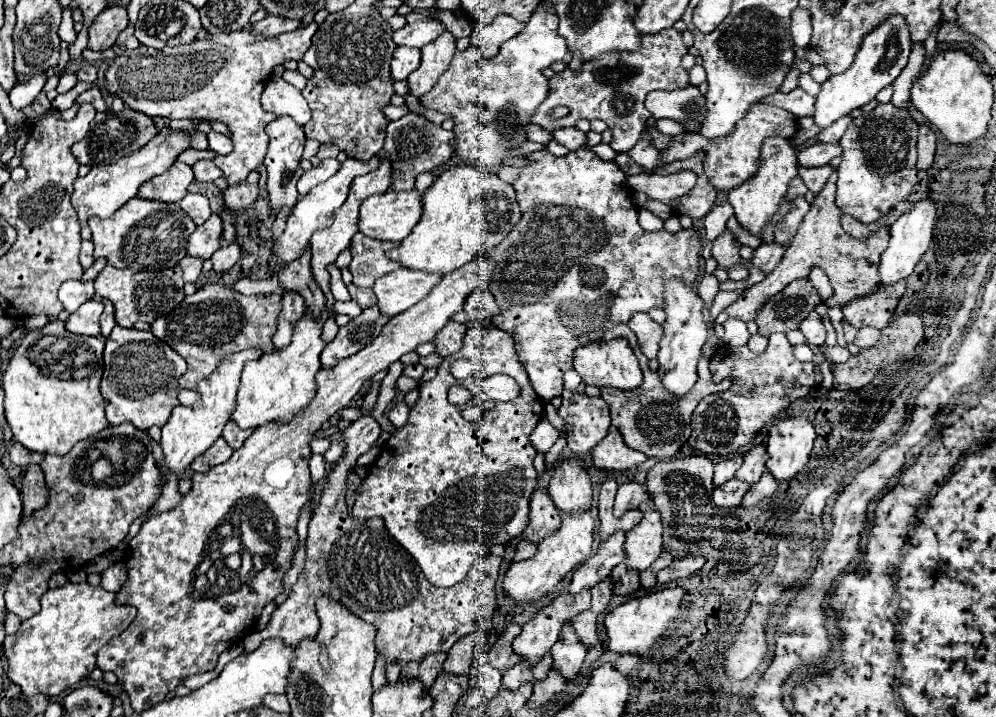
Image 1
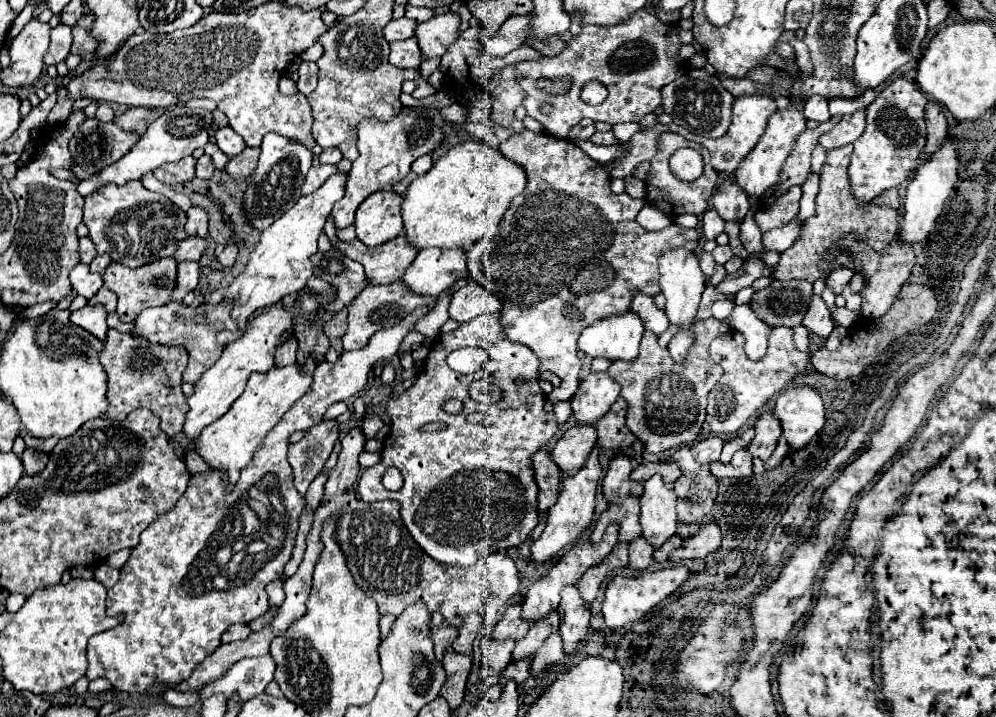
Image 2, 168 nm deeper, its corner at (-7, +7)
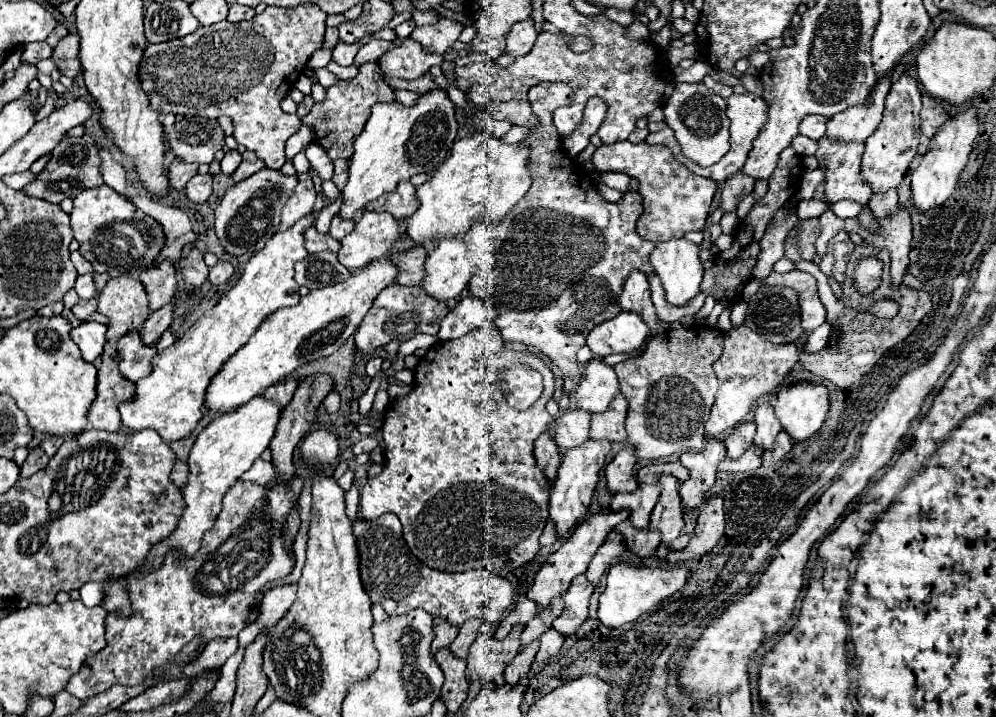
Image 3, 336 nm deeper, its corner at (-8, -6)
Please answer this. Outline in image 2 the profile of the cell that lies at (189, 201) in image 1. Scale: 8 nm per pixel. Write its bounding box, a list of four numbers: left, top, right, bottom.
[185,207,209,237]

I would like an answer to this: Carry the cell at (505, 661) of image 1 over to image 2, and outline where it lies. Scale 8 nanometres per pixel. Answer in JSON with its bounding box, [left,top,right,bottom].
[493,605,529,641]

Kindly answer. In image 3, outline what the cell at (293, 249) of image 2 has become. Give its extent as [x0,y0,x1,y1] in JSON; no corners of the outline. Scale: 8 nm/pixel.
[118,214,318,444]

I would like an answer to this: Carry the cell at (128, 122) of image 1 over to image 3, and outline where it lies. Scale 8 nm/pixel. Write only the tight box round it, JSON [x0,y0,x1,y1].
[22,136,104,204]

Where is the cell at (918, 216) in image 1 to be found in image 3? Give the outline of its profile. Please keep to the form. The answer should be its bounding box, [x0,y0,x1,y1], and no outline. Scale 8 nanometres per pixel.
[912,106,978,212]

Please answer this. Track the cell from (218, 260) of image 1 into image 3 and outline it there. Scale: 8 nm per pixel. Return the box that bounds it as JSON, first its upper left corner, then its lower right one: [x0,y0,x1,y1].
[208,262,234,286]

